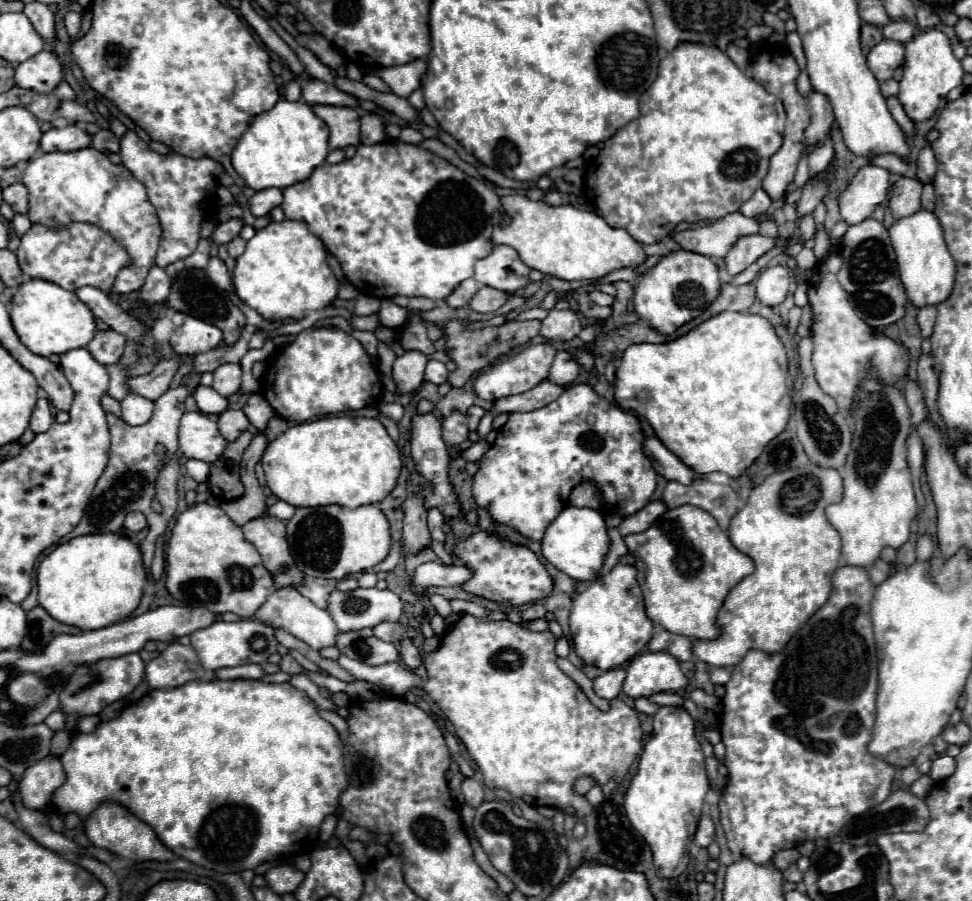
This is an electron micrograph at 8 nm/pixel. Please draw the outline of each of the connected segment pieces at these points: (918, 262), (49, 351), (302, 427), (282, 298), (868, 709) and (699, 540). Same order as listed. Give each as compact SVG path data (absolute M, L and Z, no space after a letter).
M918 209L916 213L908 217L896 219L890 229L890 241L896 253L896 263L900 271L900 279L906 287L906 295L912 305L938 305L942 303L954 285L956 277L956 261L952 259L946 241L944 241L944 229L938 221L938 217L928 209Z
M30 279L18 287L12 297L10 317L22 343L42 357L62 355L66 351L86 347L96 333L96 319L76 293L44 279Z
M324 417L294 425L274 439L262 455L262 467L270 491L294 507L336 503L356 509L380 503L396 487L402 459L378 419Z
M288 219L270 223L248 241L246 251L236 259L234 287L240 301L268 321L304 319L312 311L330 305L338 295L338 279L326 263L324 243L304 223Z
M842 565L834 571L832 575L832 593L830 599L808 619L808 623L790 639L790 643L784 647L782 653L764 653L764 651L748 651L740 665L732 669L732 677L726 683L726 695L722 699L724 711L722 711L722 741L726 745L726 757L724 765L728 769L728 785L722 791L720 797L720 823L724 827L728 847L734 853L736 859L740 857L750 857L754 863L762 865L772 861L772 855L780 849L796 847L804 841L814 841L814 839L828 839L836 837L842 827L854 817L870 807L876 807L890 795L892 789L892 779L896 775L896 767L890 763L874 757L868 753L868 743L872 737L872 727L874 727L874 703L876 703L876 645L874 645L874 635L872 635L872 621L870 621L870 601L874 595L874 585L868 577L868 571L864 567L854 567L854 565Z
M694 505L668 509L650 529L626 535L624 543L636 557L648 617L666 631L690 639L718 637L716 615L728 591L754 571L754 561L730 543L716 519Z

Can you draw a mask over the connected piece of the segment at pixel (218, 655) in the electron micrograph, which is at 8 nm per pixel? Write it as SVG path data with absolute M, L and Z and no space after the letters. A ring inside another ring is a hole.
M242 619L242 621L236 621L236 623L226 623L226 621L216 621L214 625L206 627L206 629L200 629L200 631L194 631L190 635L190 641L192 641L192 647L202 663L204 669L208 671L216 671L216 676L220 679L254 679L258 680L265 676L265 672L262 665L247 664L246 663L266 663L266 659L276 653L276 637L274 637L274 629L262 621L256 621L256 619Z

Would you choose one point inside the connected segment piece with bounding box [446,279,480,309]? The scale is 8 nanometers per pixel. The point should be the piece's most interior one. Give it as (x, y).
(465, 291)

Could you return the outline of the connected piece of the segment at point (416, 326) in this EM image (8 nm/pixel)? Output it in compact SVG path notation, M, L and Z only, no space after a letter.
M410 315L410 323L400 333L400 345L404 347L404 351L416 349L426 355L434 353L432 341L426 337L426 325L420 321L420 317L414 317L414 315Z

